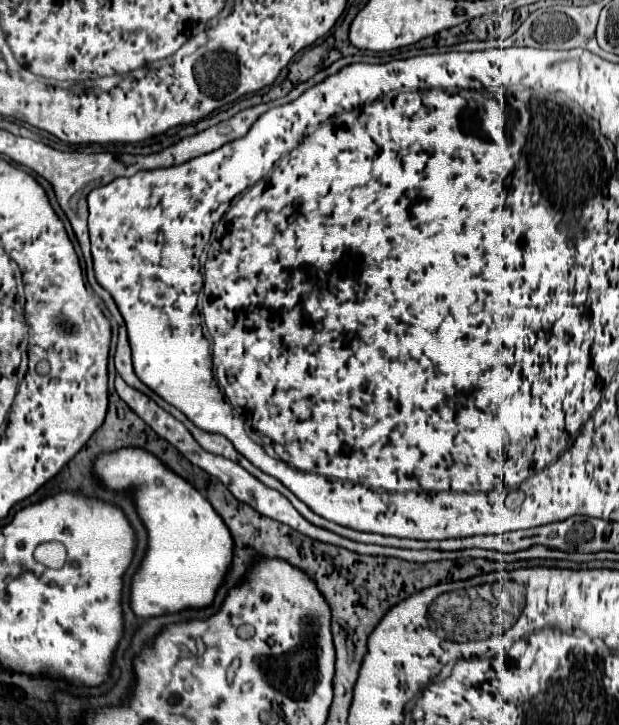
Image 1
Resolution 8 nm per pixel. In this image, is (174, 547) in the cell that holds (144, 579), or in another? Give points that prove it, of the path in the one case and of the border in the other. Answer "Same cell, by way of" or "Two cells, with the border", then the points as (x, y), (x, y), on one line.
Same cell, by way of (158, 564)

